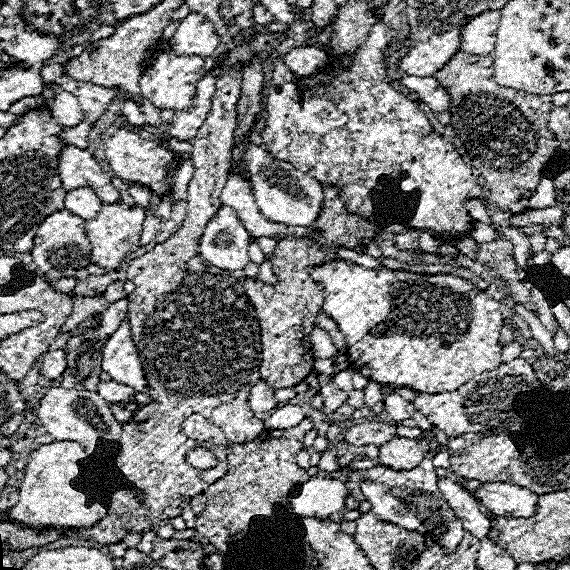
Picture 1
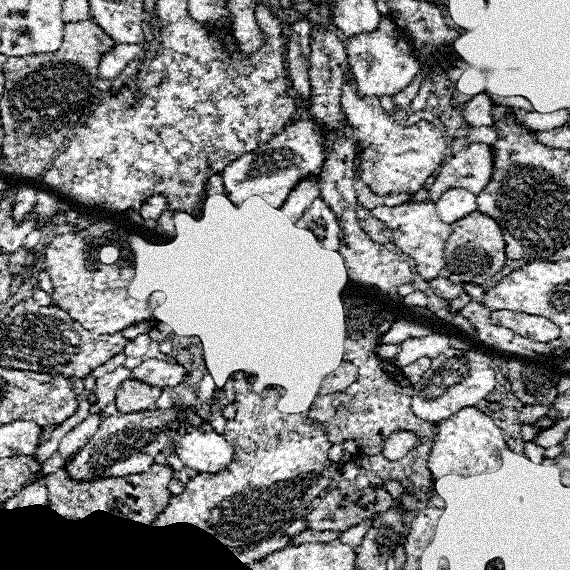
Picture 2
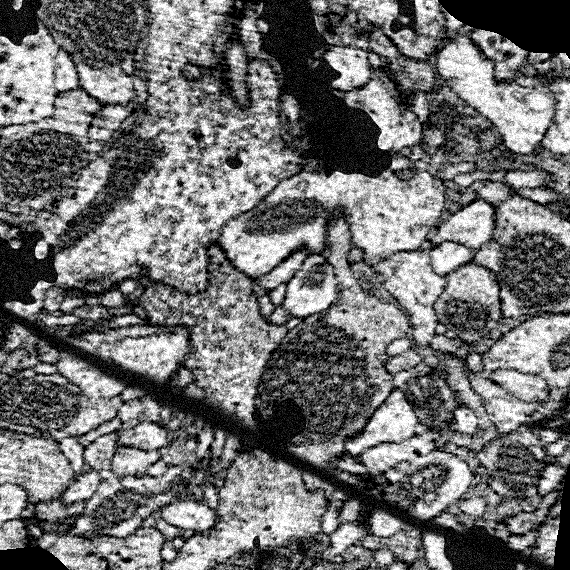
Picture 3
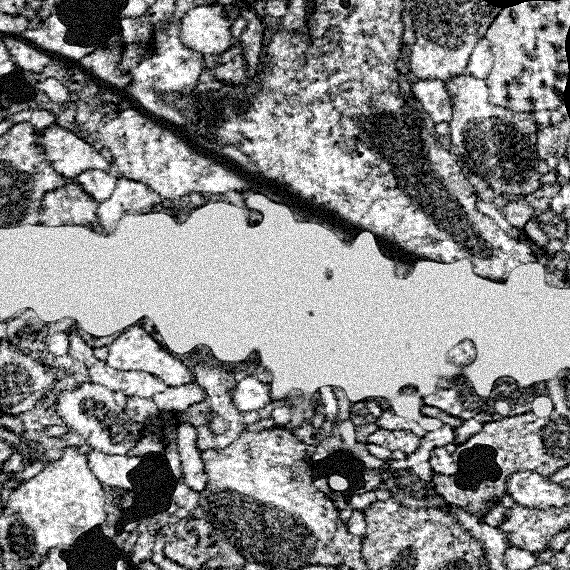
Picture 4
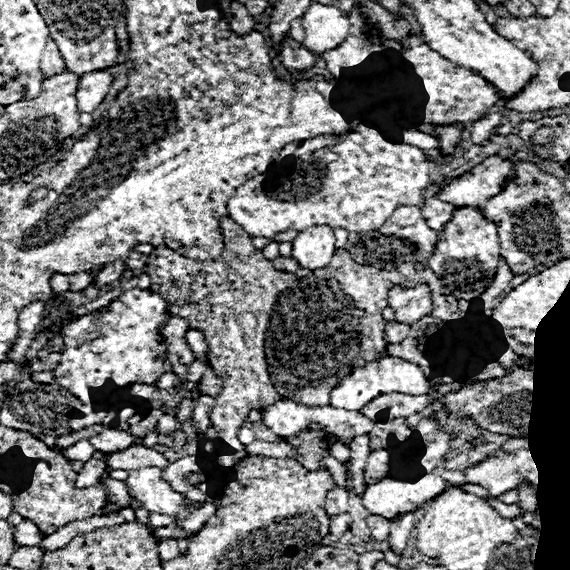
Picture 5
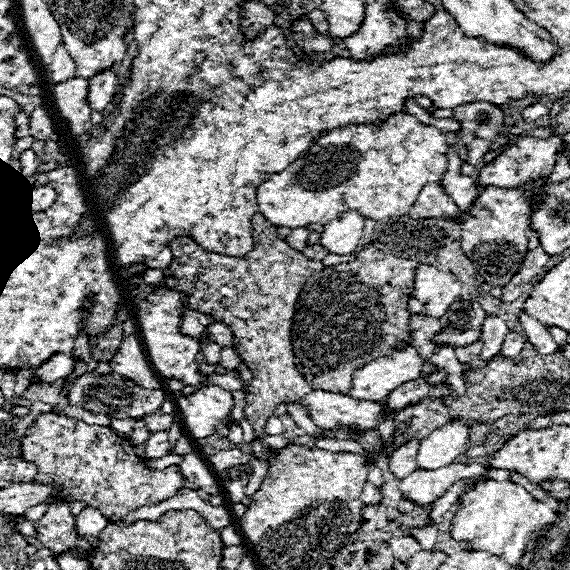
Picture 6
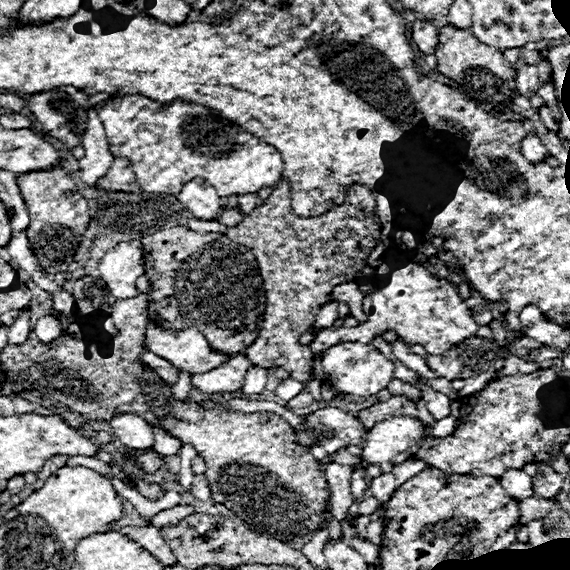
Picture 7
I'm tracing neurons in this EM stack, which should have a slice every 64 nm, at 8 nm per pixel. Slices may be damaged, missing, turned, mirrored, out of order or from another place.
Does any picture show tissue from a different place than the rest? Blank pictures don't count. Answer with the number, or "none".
none

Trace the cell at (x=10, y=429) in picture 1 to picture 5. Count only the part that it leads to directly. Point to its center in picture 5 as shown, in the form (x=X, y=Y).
(x=512, y=406)

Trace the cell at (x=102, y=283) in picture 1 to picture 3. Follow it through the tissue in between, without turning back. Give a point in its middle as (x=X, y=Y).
(x=440, y=343)

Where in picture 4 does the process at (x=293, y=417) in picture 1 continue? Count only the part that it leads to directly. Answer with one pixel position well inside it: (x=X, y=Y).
(x=281, y=415)

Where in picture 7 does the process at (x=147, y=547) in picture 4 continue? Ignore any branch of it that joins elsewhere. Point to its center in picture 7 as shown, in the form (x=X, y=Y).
(x=148, y=538)

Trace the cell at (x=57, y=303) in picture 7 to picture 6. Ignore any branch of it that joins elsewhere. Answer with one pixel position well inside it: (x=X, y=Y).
(x=495, y=329)

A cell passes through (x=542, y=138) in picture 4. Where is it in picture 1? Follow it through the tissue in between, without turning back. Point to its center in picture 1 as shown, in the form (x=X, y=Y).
(x=560, y=122)

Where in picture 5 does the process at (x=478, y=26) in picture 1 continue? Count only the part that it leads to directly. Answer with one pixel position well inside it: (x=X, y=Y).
(x=52, y=62)

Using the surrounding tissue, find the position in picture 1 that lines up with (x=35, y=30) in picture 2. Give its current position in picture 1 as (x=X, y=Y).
(x=519, y=69)

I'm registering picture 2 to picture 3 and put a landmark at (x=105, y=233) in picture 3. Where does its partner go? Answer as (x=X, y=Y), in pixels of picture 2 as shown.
(x=113, y=172)

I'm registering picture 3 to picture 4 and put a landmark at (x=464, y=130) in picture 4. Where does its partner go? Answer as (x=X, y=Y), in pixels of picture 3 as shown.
(x=73, y=146)

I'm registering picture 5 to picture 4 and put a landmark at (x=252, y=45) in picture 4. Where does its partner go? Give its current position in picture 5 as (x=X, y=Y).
(x=279, y=45)

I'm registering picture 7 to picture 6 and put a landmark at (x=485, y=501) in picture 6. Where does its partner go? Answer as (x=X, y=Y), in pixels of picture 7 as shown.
(x=87, y=484)

